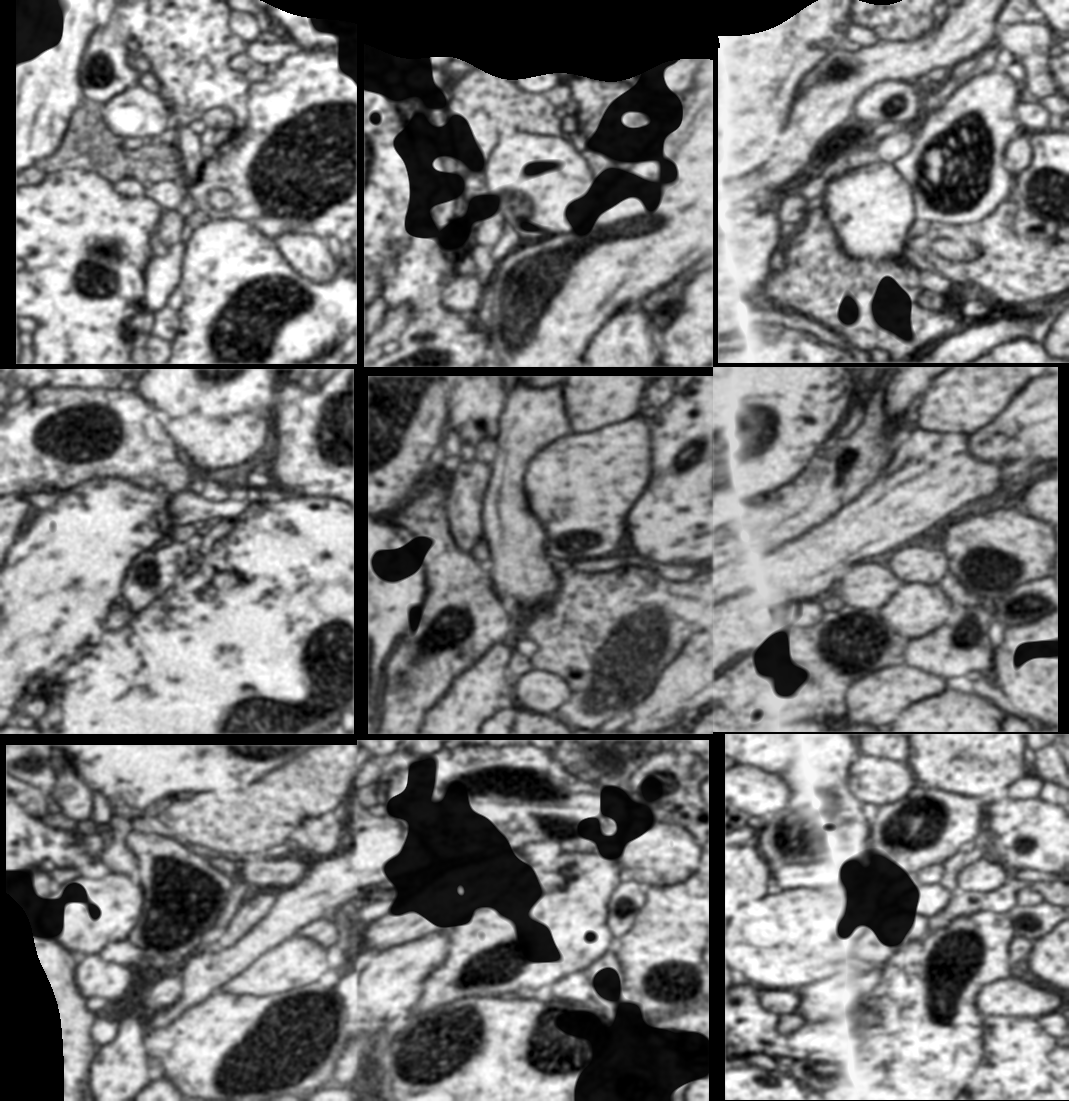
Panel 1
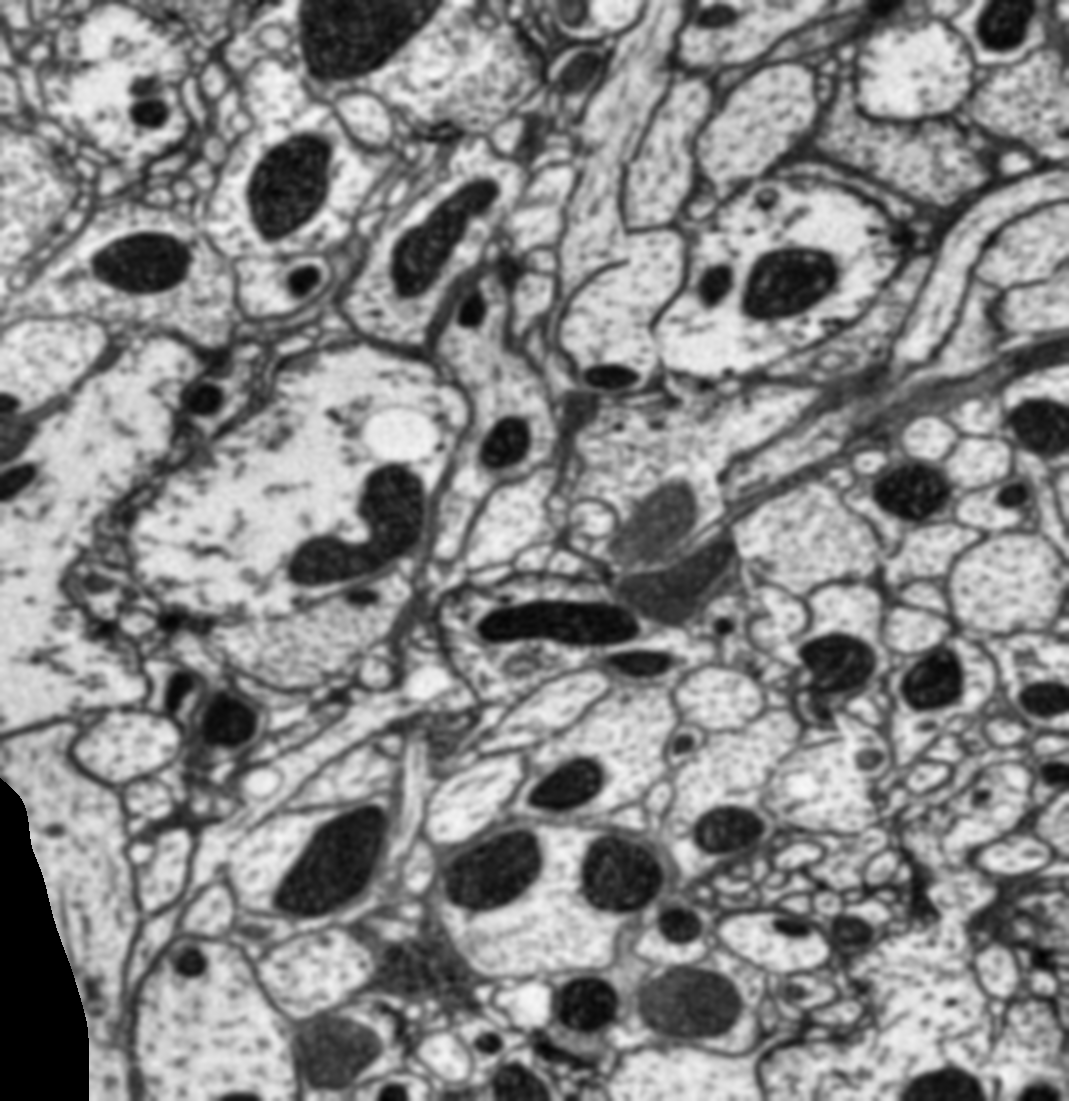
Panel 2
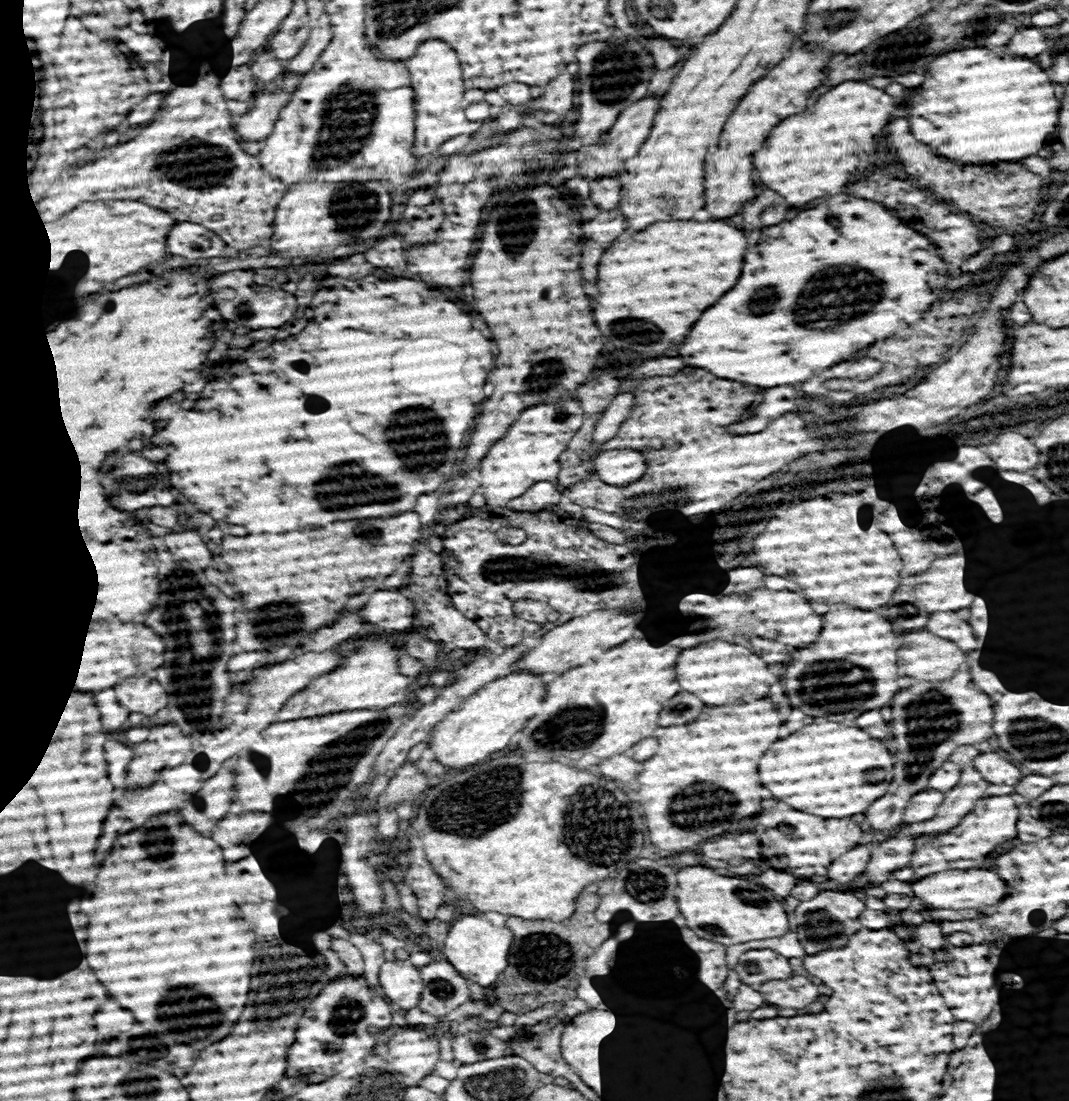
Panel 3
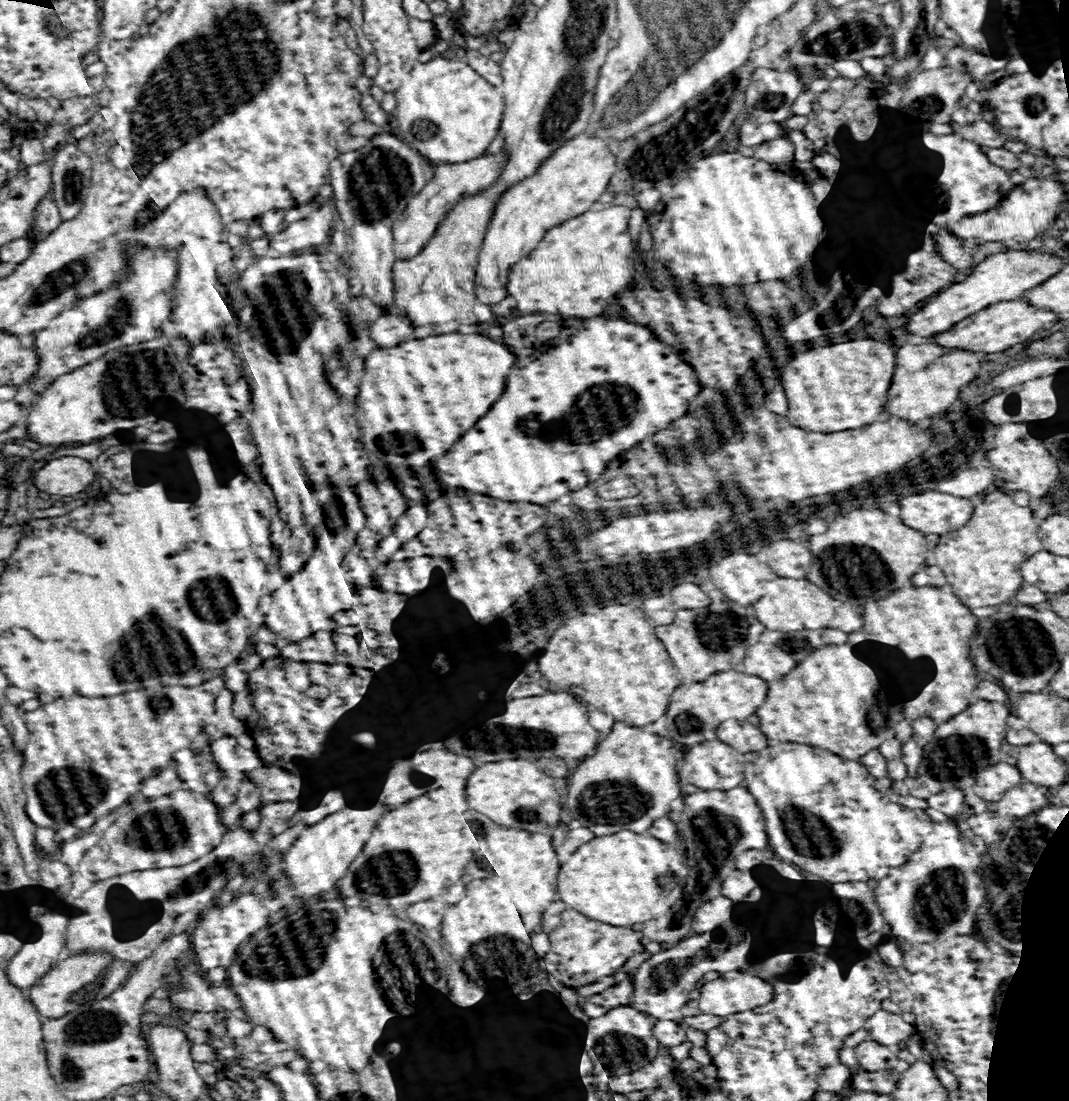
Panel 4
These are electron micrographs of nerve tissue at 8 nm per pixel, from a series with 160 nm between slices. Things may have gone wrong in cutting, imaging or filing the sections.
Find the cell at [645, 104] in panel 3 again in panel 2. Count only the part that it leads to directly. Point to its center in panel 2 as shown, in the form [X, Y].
[539, 219]

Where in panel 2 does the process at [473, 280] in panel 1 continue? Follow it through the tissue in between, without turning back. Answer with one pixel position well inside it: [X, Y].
[506, 139]

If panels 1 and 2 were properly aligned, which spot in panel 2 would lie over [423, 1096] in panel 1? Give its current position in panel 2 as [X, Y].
[473, 933]

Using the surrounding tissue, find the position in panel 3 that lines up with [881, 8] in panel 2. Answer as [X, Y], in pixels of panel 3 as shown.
[971, 34]

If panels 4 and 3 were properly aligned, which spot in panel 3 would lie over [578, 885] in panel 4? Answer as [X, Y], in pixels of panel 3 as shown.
[790, 772]

